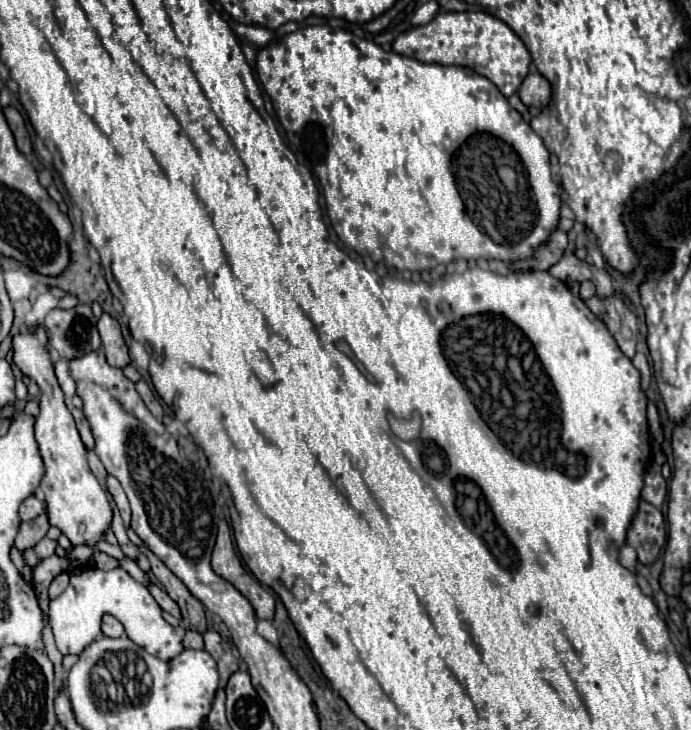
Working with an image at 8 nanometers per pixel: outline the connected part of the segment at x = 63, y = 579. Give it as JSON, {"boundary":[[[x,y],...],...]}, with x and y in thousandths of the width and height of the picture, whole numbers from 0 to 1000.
{"boundary":[[[87,784],[72,800],[72,819],[84,816],[96,805],[96,800],[98,800],[98,784]]]}

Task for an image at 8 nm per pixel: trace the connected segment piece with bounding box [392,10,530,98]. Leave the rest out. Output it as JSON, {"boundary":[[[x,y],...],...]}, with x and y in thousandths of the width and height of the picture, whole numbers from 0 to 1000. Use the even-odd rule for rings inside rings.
{"boundary":[[[634,16],[619,33],[599,36],[582,44],[567,68],[573,74],[602,79],[608,85],[628,85],[628,88],[660,88],[683,93],[686,99],[712,110],[721,123],[735,134],[741,132],[741,104],[744,104],[744,126],[750,123],[753,112],[764,101],[767,90],[767,71],[761,68],[758,58],[718,22],[706,16]]]}

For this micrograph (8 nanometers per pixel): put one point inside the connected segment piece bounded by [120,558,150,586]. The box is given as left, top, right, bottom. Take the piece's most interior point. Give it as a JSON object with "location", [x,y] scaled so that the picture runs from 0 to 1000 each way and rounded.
{"location":[191,778]}

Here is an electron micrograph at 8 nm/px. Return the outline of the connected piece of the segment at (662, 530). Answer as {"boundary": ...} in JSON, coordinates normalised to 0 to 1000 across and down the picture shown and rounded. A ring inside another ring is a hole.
{"boundary":[[[926,685],[923,701],[909,723],[906,745],[920,751],[923,770],[929,773],[944,773],[952,764],[964,745],[964,721],[949,693]]]}

